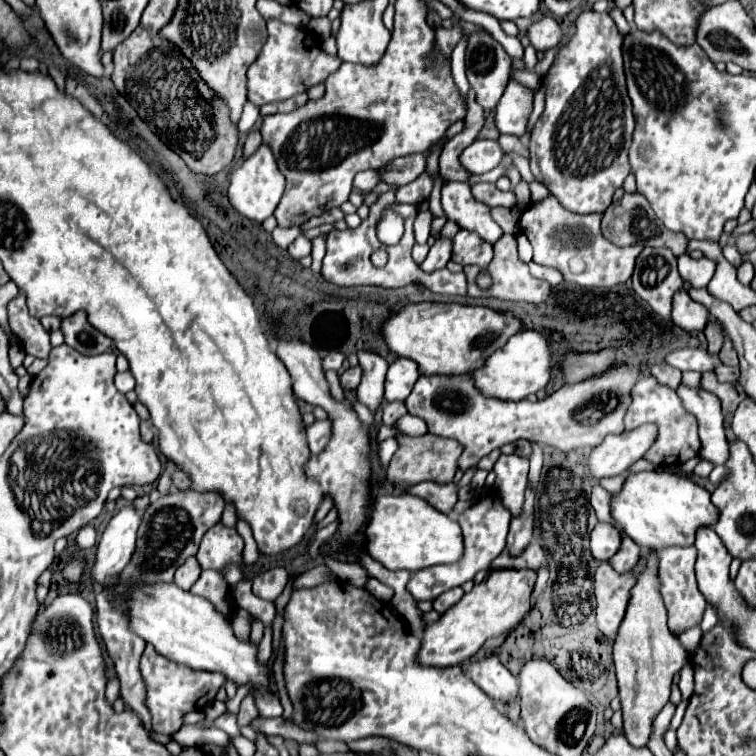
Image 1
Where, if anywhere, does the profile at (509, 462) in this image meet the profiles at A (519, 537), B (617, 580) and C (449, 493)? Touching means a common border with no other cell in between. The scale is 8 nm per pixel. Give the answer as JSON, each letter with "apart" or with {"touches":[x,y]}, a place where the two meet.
{"A":{"touches":[522,504]},"B":"apart","C":"apart"}

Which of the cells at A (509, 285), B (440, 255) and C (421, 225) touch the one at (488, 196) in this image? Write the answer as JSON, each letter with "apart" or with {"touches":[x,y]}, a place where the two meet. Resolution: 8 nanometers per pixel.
{"A":"apart","B":"apart","C":"apart"}

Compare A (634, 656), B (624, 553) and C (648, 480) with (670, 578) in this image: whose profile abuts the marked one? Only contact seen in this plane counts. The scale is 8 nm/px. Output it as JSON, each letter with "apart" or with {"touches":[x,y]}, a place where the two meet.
{"A":{"touches":[662,598]},"B":"apart","C":{"touches":[675,545]}}

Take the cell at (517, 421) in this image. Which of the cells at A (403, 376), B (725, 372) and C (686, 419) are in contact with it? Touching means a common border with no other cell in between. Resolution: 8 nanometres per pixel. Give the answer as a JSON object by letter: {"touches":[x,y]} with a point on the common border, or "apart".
{"A":{"touches":[412,388]},"B":"apart","C":{"touches":[630,402]}}

